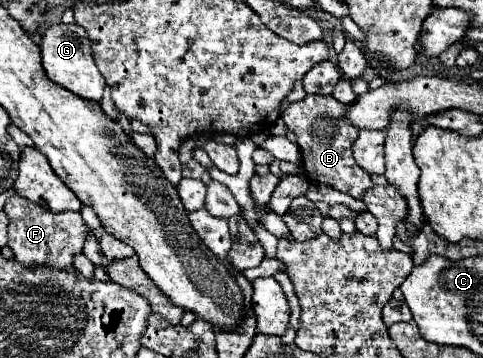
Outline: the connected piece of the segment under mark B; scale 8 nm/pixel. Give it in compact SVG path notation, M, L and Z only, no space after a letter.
M306 95L302 101L290 103L282 111L282 119L298 139L302 153L302 167L310 181L334 187L356 199L362 199L364 191L372 187L370 175L358 167L352 157L352 143L358 137L358 129L348 123L346 105L338 103L332 95Z

